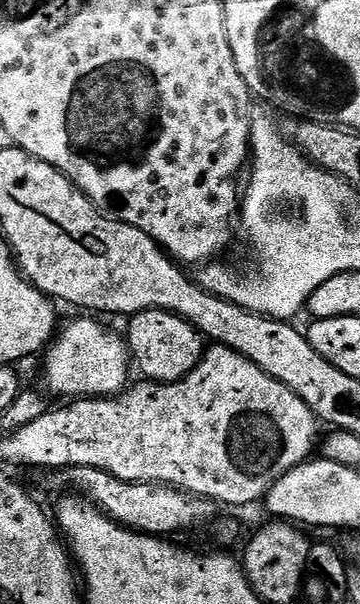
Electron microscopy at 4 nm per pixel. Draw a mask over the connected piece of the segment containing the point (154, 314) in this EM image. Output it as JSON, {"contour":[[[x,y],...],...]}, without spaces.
{"contour":[[[148,310],[132,315],[128,319],[129,334],[127,333],[127,345],[134,367],[141,369],[140,377],[150,382],[177,382],[183,376],[187,376],[199,364],[203,353],[203,335],[196,330],[187,320],[183,320],[178,314],[172,314],[166,310]]]}

